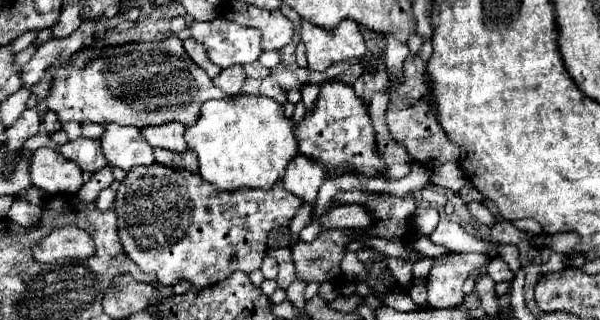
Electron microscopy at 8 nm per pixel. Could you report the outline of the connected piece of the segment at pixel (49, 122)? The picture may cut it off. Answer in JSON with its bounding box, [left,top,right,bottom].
[42,110,62,136]

